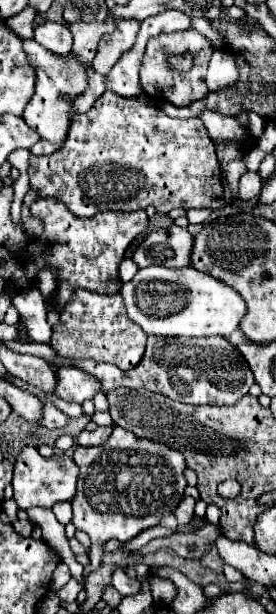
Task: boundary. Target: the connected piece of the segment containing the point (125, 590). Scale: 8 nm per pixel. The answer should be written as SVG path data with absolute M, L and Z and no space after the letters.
M117 568L113 574L111 574L111 584L117 588L119 594L123 596L131 596L135 592L139 592L139 586L141 582L139 580L131 580L123 568Z

